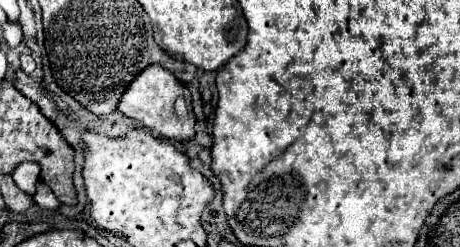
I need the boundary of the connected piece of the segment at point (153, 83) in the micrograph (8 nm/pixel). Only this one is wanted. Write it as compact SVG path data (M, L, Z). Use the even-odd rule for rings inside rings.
M152 64L150 68L144 68L144 72L140 72L132 80L132 84L126 86L126 92L118 100L118 110L124 116L128 116L128 118L132 118L132 120L136 120L140 124L144 124L146 128L150 128L152 132L160 134L166 140L186 142L186 140L194 138L196 118L194 118L194 112L192 112L190 92L188 92L188 88L172 72L168 72L160 64ZM178 98L184 98L184 102L186 102L186 108L188 110L184 114L178 114L174 110Z

